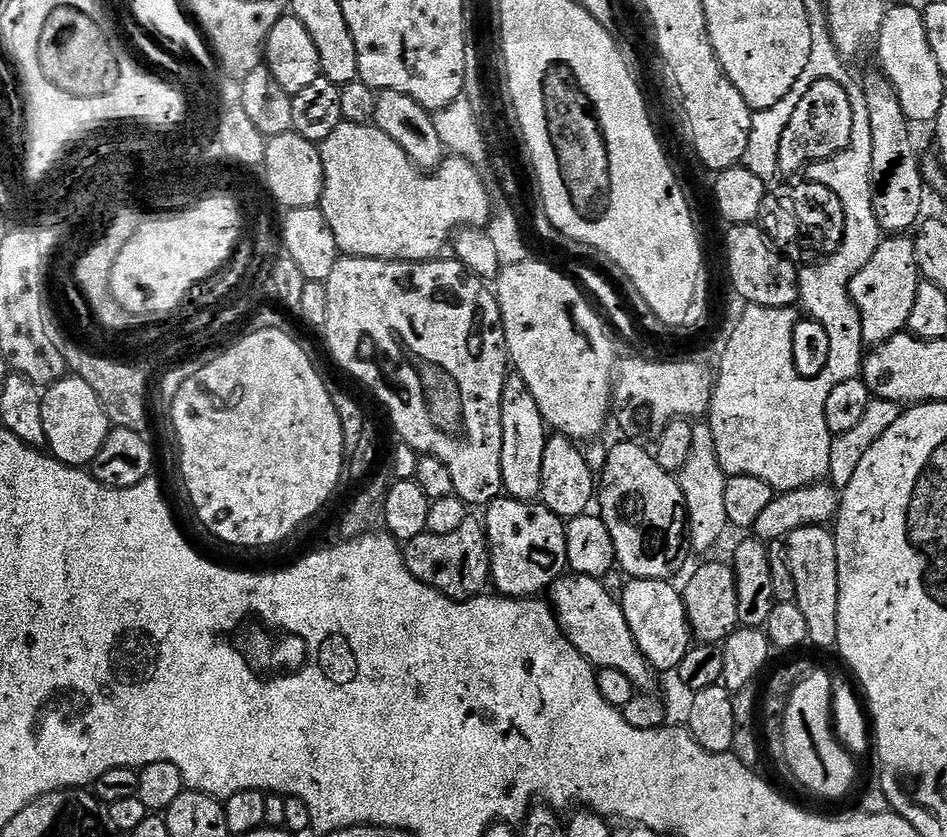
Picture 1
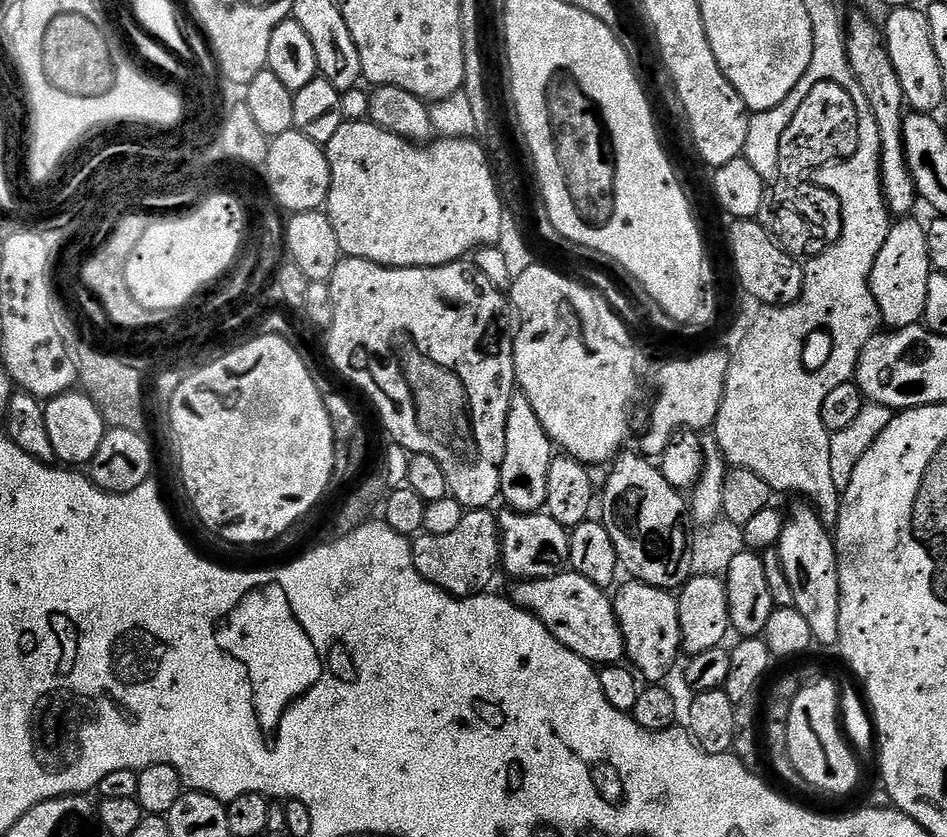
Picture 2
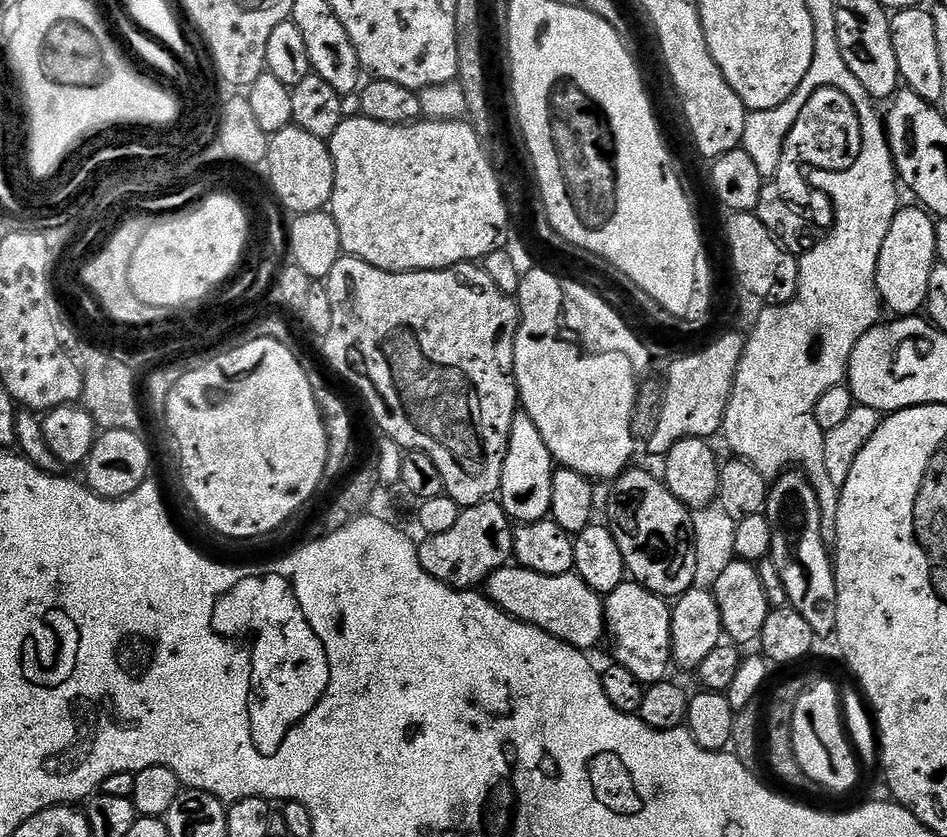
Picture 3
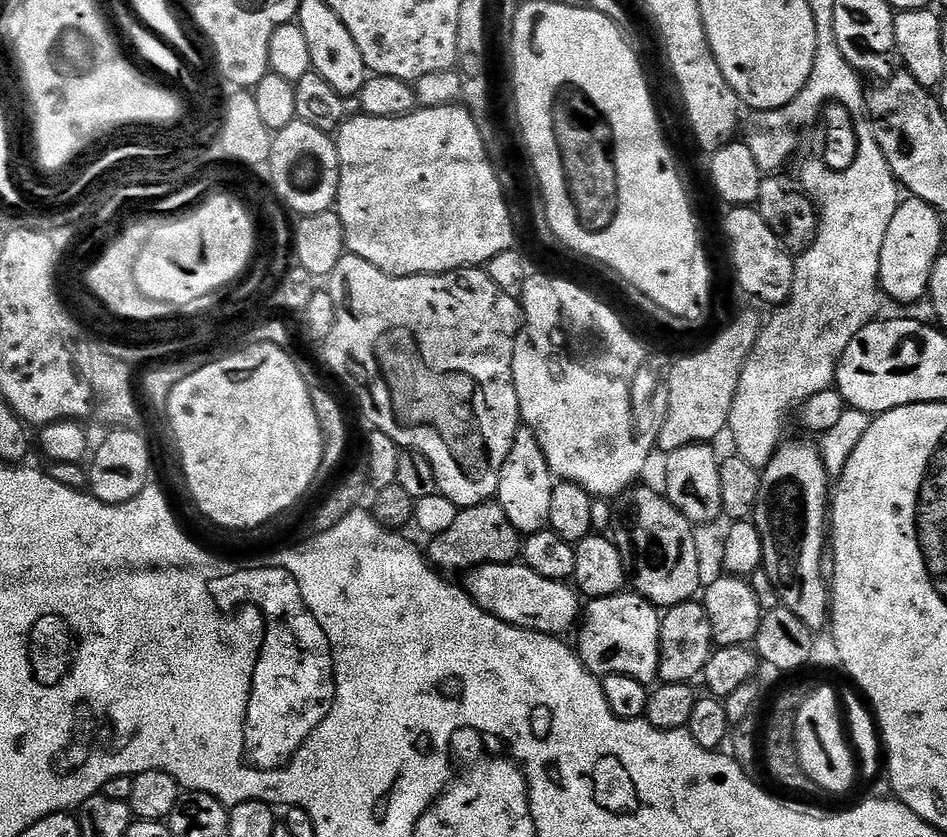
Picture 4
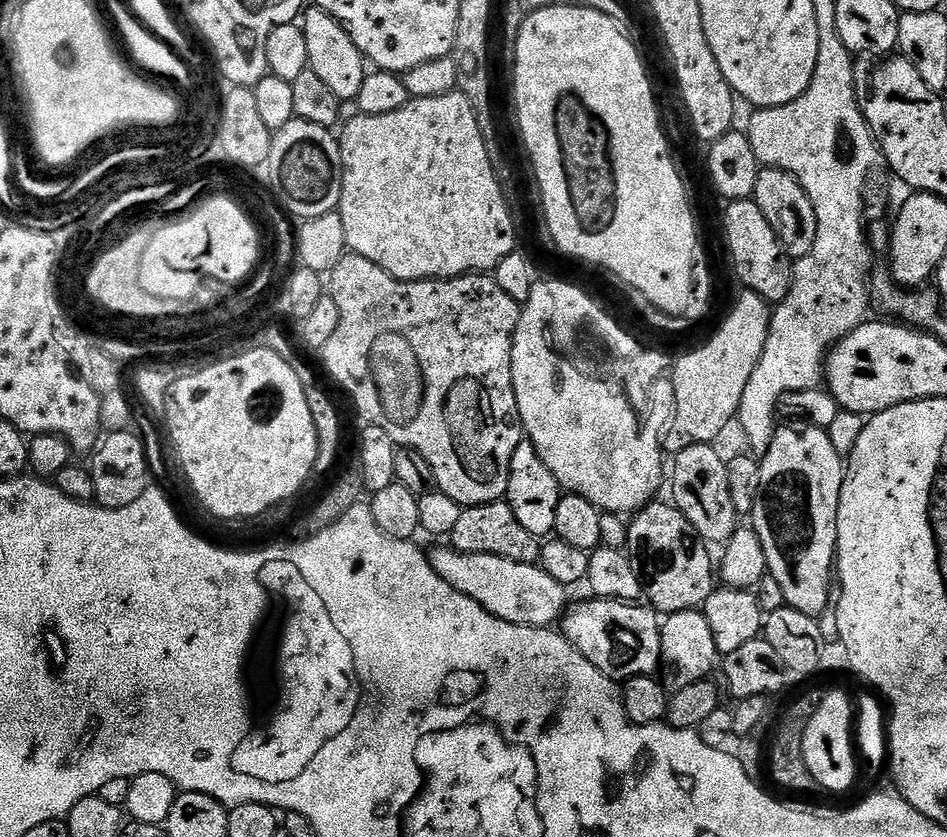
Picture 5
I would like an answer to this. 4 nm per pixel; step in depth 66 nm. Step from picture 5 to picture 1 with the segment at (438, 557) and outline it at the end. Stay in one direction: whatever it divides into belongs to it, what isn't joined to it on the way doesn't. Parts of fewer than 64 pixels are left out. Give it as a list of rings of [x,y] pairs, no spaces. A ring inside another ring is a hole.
[[[561,576],[550,589],[550,603],[556,613],[556,620],[560,623],[567,643],[574,645],[593,668],[622,670],[622,674],[626,674],[626,678],[630,678],[637,689],[651,689],[648,687],[652,684],[654,670],[646,662],[642,650],[638,650],[634,634],[630,634],[630,625],[626,622],[626,614],[622,614],[619,599],[613,593],[612,596],[608,593],[604,583],[603,579],[595,576]]]

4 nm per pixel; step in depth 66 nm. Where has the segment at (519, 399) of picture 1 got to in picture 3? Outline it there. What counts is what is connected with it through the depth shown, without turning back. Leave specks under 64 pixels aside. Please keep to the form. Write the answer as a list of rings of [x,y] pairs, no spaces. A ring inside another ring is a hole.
[[[522,410],[517,411],[510,426],[498,493],[500,505],[506,510],[509,520],[521,525],[549,519],[553,471],[554,461],[550,450],[546,450],[546,442],[542,442],[542,434],[538,434],[538,426],[534,426],[534,422]]]

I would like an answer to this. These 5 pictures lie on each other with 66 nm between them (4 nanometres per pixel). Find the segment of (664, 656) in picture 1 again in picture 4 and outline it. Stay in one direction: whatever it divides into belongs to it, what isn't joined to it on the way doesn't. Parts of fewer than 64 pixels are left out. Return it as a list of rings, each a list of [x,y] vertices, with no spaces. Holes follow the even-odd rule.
[[[625,590],[597,600],[589,599],[578,630],[580,659],[591,672],[609,676],[622,674],[651,685],[652,679],[655,681],[660,675],[661,615],[661,609],[635,590]]]

